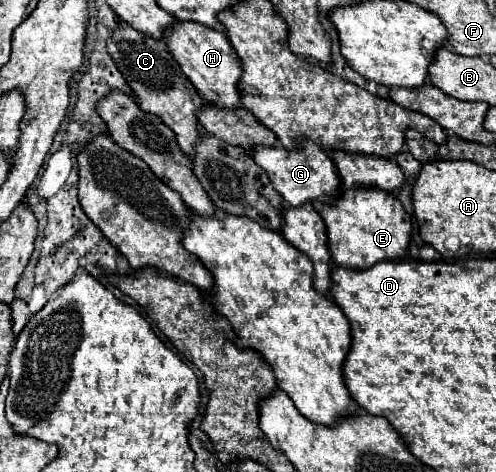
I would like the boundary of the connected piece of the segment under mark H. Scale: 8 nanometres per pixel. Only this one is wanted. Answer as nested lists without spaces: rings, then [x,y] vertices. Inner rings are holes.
[[[177,21],[171,29],[169,35],[165,37],[165,43],[175,57],[175,61],[181,65],[181,71],[189,77],[189,81],[199,89],[201,97],[217,105],[219,109],[237,109],[241,101],[241,93],[237,89],[237,83],[241,79],[243,67],[241,59],[233,51],[229,37],[223,29],[207,29],[201,23],[187,23],[187,21]]]

